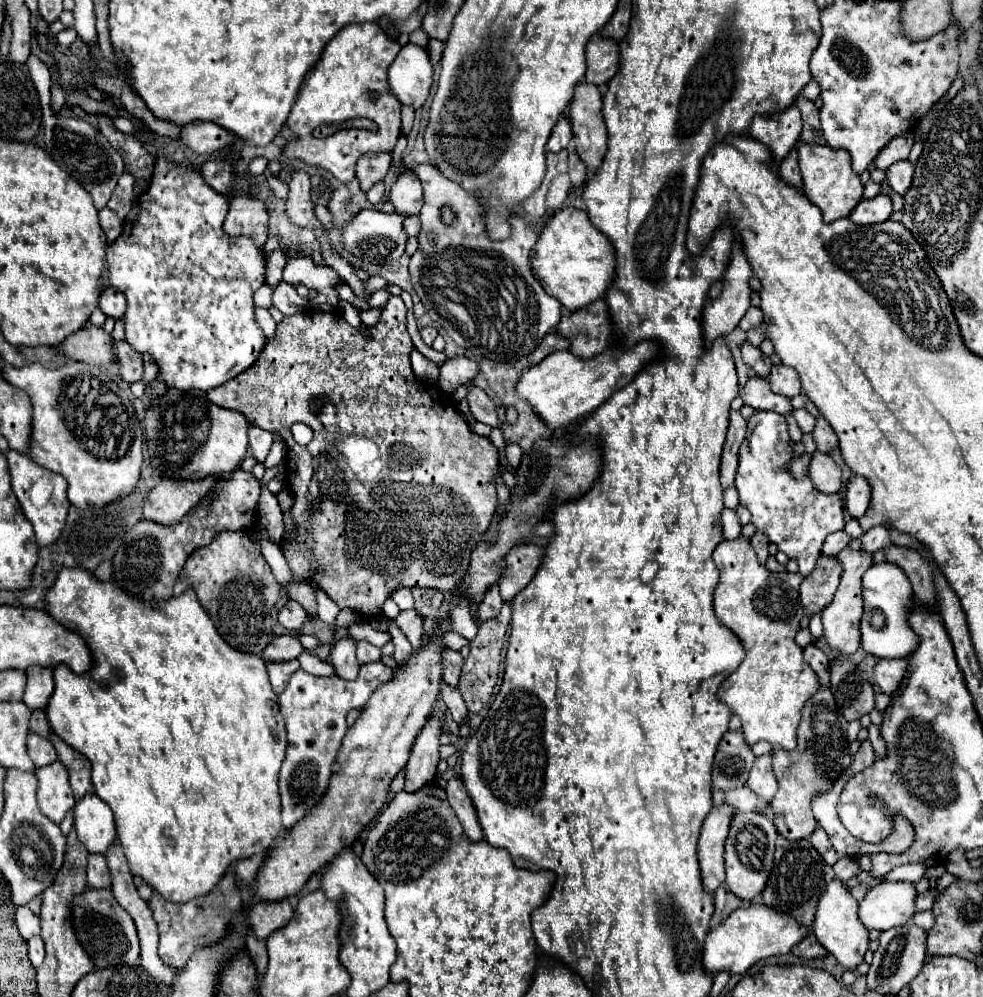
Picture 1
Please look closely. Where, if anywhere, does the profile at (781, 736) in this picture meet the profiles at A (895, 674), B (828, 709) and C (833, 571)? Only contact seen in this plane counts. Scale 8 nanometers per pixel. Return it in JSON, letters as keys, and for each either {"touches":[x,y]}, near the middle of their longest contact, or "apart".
{"A":"apart","B":{"touches":[798,724]},"C":{"touches":[800,602]}}

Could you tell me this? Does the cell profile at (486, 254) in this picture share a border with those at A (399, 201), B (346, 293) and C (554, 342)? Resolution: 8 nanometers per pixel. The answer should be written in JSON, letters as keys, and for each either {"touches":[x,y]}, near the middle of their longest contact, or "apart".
{"A":{"touches":[420,184]},"B":"apart","C":{"touches":[539,344]}}

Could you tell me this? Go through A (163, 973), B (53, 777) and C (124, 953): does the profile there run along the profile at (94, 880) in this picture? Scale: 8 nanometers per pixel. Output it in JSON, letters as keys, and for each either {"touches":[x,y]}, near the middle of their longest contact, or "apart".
{"A":{"touches":[108,869]},"B":"apart","C":{"touches":[98,887]}}

